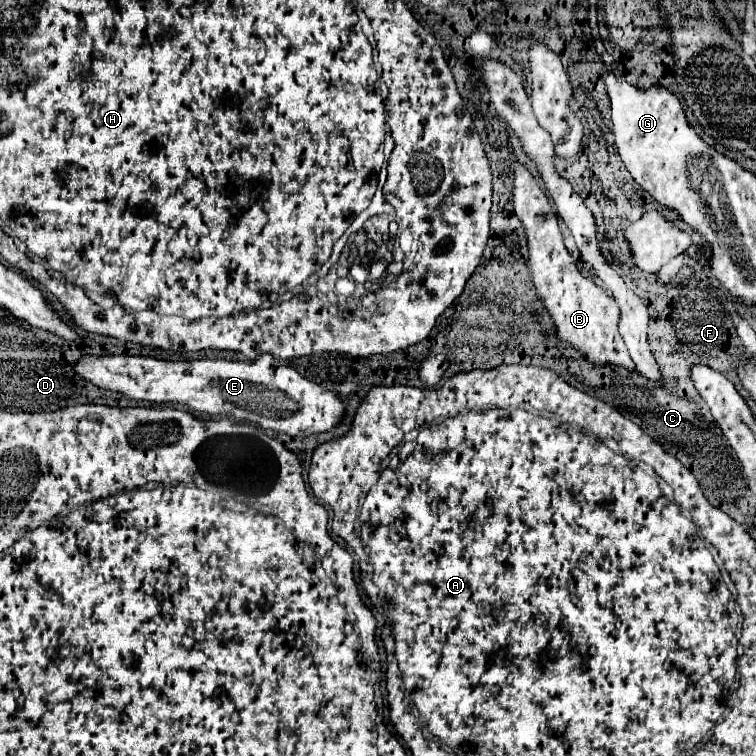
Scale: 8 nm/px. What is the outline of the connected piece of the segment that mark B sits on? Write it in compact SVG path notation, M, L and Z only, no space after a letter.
M510 155L510 161L512 161L512 175L514 175L512 207L518 219L522 221L526 233L528 251L530 251L528 271L536 287L536 295L538 299L542 299L544 309L550 315L550 321L556 329L556 337L562 343L578 349L584 355L584 359L594 365L616 365L628 371L636 371L628 355L628 349L624 345L624 339L618 331L620 309L616 301L594 281L580 275L574 257L564 247L562 233L558 227L558 217L546 193L538 187L532 173L514 159L514 155Z

